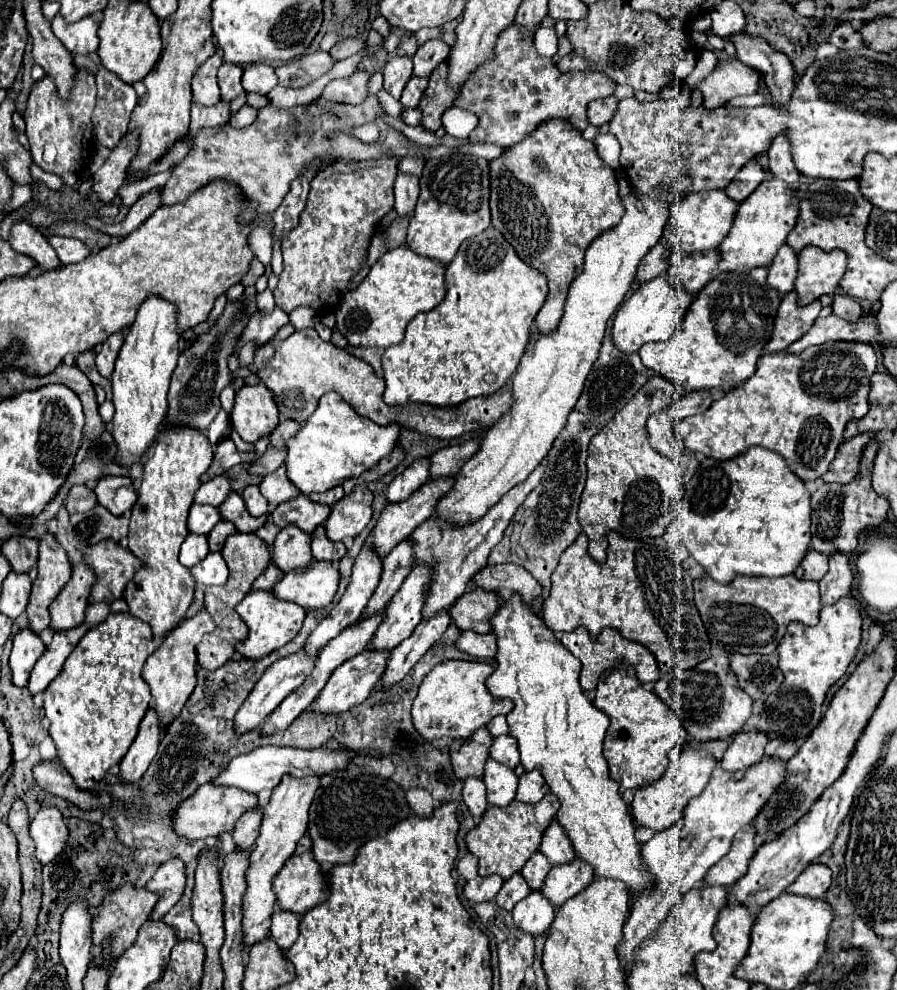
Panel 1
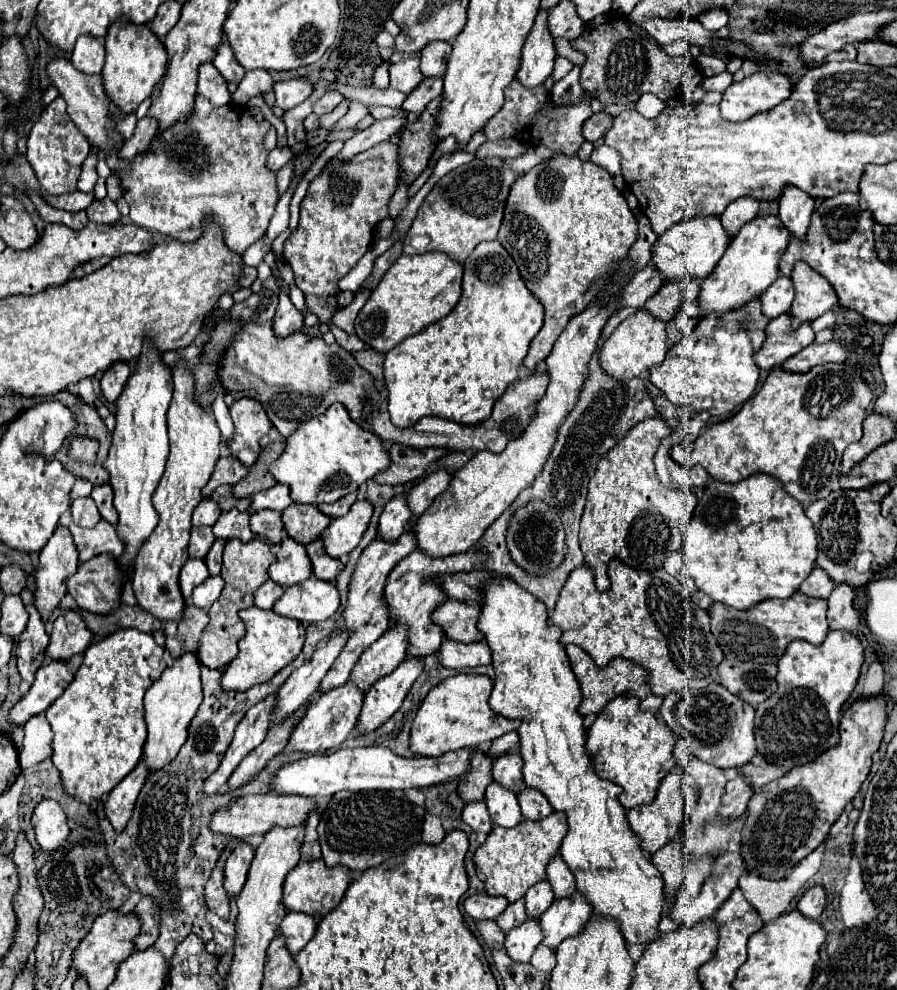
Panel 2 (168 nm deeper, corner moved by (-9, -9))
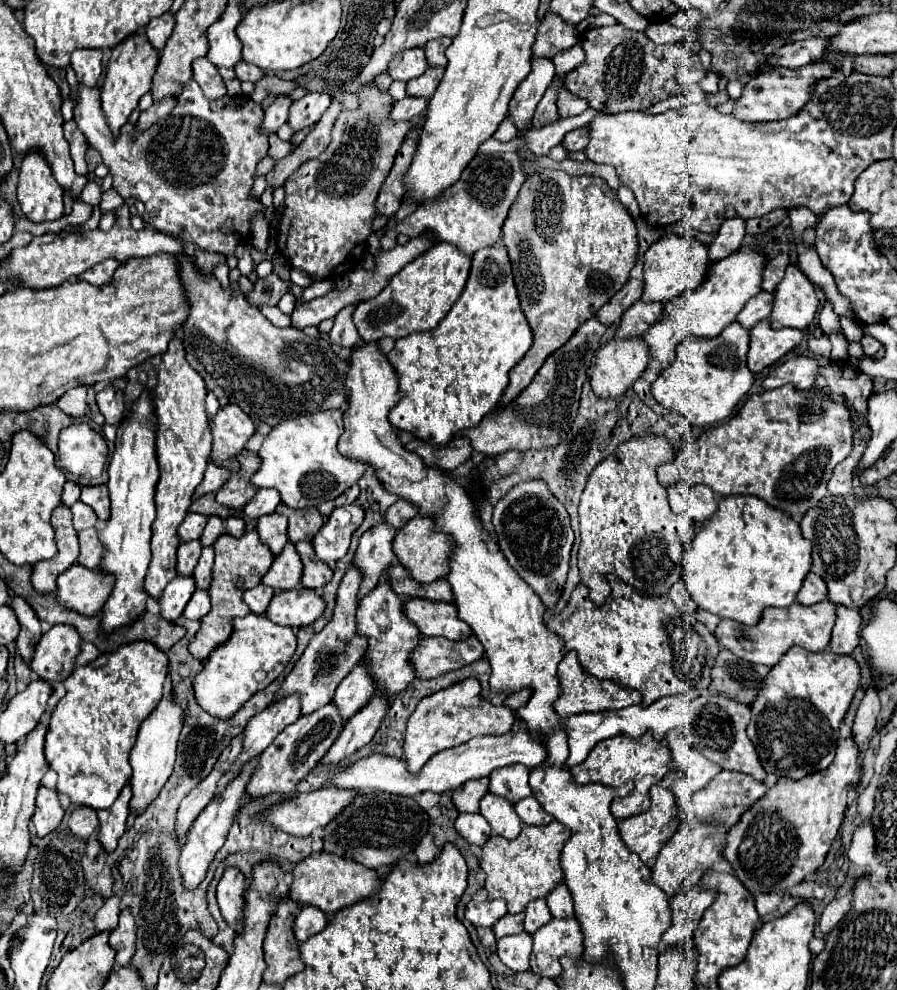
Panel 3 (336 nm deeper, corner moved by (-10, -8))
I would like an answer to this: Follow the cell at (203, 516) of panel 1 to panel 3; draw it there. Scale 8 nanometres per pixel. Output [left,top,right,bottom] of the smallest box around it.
[176,542,200,576]

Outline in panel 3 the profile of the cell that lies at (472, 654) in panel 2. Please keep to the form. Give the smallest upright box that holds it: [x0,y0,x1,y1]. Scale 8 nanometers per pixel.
[410,636,484,678]

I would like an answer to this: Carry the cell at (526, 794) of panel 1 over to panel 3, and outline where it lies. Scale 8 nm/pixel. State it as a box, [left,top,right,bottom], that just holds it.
[516,796,554,826]

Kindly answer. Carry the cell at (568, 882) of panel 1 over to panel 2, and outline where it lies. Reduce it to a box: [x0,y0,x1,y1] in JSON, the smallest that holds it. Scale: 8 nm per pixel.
[539,891,591,949]

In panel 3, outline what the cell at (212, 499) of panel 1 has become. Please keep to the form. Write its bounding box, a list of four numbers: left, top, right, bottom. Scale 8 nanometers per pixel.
[178,514,208,544]

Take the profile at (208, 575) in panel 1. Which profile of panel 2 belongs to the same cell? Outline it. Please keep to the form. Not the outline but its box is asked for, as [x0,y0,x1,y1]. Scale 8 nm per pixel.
[191,575,223,609]

